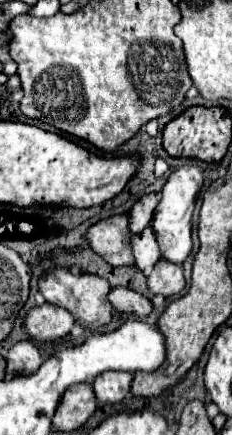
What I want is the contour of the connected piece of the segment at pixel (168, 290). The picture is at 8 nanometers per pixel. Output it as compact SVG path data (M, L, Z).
M160 260L148 276L148 288L154 294L172 296L172 294L182 292L184 286L186 286L186 280L184 280L182 266L166 262L166 260Z

